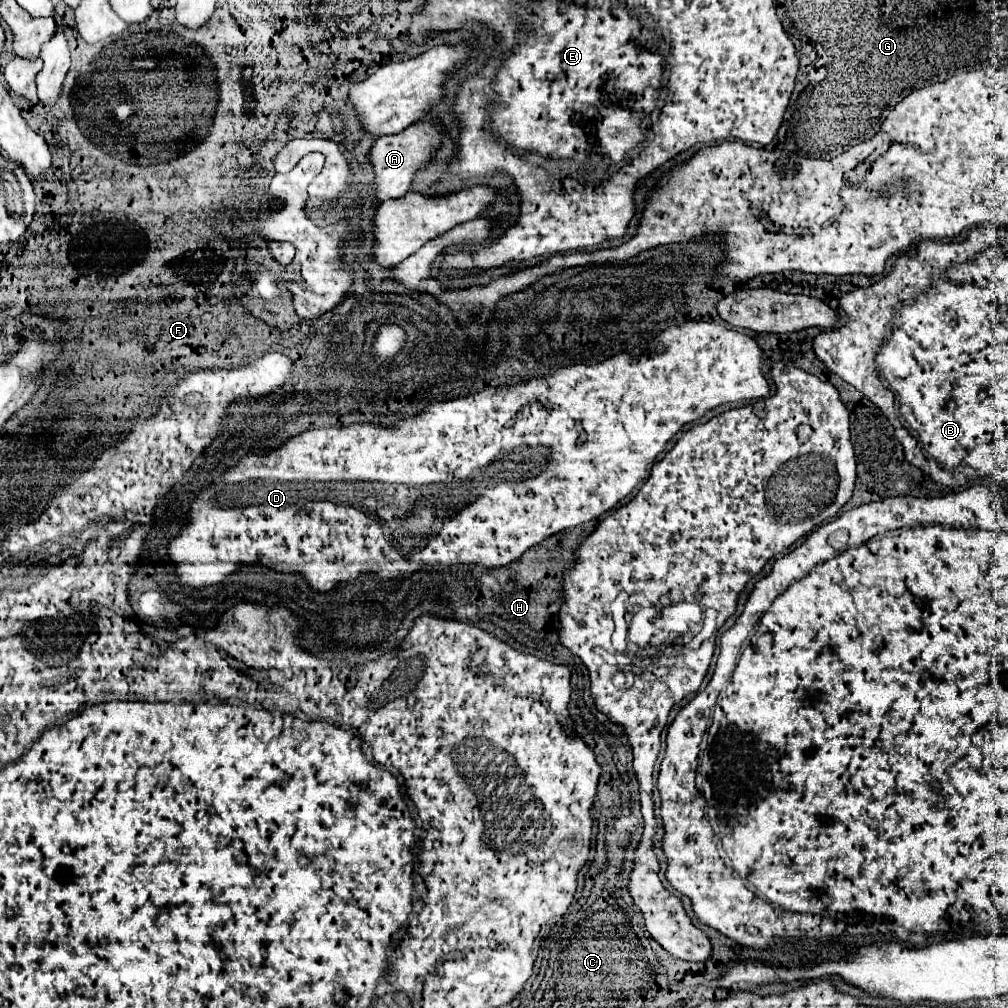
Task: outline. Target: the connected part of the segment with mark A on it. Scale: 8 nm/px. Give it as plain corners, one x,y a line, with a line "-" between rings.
417,122
409,128
405,128
401,134
377,138
371,144
369,154
367,154
369,162
373,164
373,172
375,172
375,180
371,184
375,202
385,202
389,198
405,196
409,192
409,186
411,186
415,172
423,170
429,164
431,156
435,154
435,150
441,144
441,138
443,138
441,128
431,122

